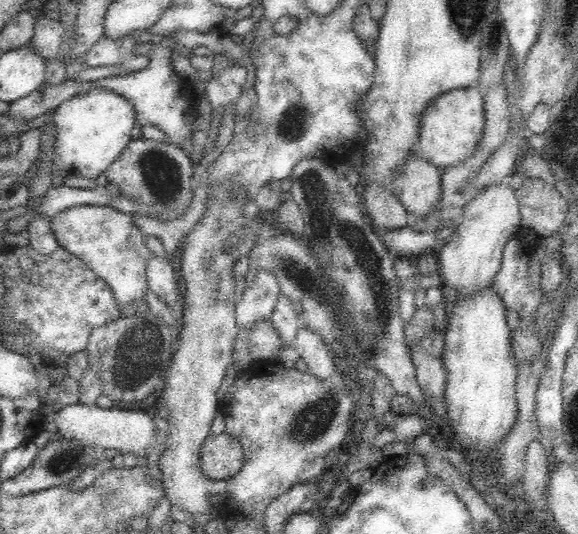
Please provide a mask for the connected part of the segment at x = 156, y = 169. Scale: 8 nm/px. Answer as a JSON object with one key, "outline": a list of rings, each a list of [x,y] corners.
{"outline":[[[139,138],[130,140],[123,153],[105,171],[109,183],[119,186],[120,193],[133,203],[150,211],[150,215],[163,221],[181,217],[192,202],[191,179],[194,163],[190,153],[171,141],[158,142],[153,139]]]}

